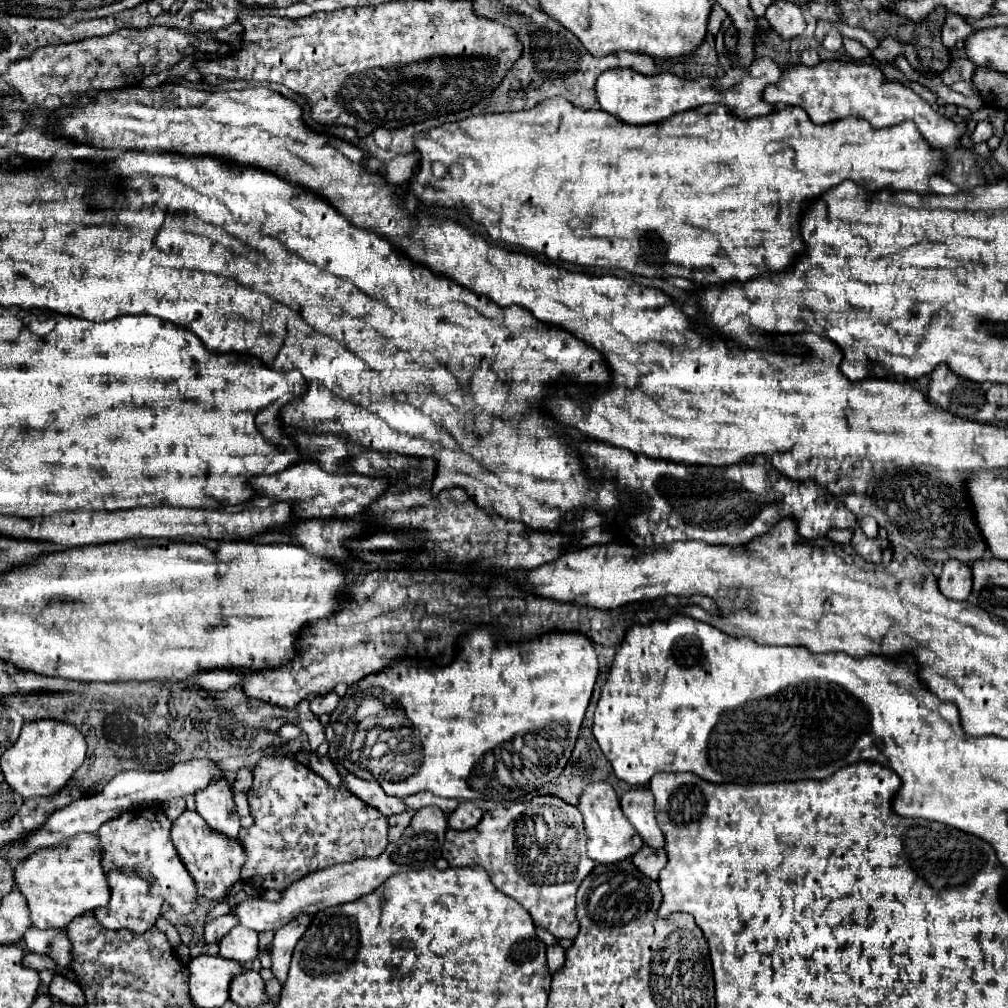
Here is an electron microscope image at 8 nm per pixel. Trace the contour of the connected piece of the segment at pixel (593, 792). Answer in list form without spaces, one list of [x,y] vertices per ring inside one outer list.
[[[599,782],[599,784],[589,784],[581,798],[579,798],[579,810],[585,820],[585,836],[587,836],[587,852],[589,858],[595,860],[597,864],[615,864],[621,860],[629,860],[635,852],[641,850],[643,840],[641,836],[633,830],[631,822],[625,818],[619,806],[619,798],[611,784]]]

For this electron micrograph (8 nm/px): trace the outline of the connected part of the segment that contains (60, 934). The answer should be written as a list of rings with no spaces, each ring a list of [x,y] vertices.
[[[31,926],[31,930],[27,930],[23,934],[23,940],[25,940],[29,952],[49,954],[51,960],[57,964],[57,968],[71,970],[73,946],[69,942],[69,936],[65,934],[65,928],[61,928],[61,930],[37,930]]]

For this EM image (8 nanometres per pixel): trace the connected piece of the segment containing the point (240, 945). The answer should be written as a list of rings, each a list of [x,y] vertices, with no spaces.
[[[239,924],[229,934],[225,934],[225,938],[217,942],[217,946],[221,958],[251,962],[257,956],[257,932]]]

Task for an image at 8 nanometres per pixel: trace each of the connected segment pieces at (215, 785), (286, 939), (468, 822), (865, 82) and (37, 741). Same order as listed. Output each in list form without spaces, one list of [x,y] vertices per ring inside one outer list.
[[[225,774],[195,794],[195,810],[211,828],[227,834],[229,838],[237,838],[241,822],[233,802],[233,784]]]
[[[301,914],[297,918],[293,918],[293,922],[287,922],[281,930],[275,932],[271,958],[273,958],[273,974],[279,982],[285,982],[293,948],[301,940],[301,934],[305,934],[305,930],[309,928],[311,920],[313,920],[311,914]]]
[[[461,802],[455,808],[455,812],[449,814],[449,826],[455,830],[469,830],[469,828],[477,826],[481,818],[483,818],[483,810],[477,804]]]
[[[825,60],[817,66],[795,64],[783,70],[781,82],[765,86],[763,98],[773,106],[801,106],[815,124],[827,124],[845,116],[857,116],[867,120],[873,128],[887,128],[913,120],[919,132],[933,148],[955,146],[965,134],[965,124],[955,124],[949,118],[937,114],[923,98],[919,98],[909,86],[889,82],[875,64],[855,64],[843,60]]]
[[[35,720],[25,722],[17,742],[1,756],[1,770],[9,786],[23,798],[35,796],[55,796],[73,776],[73,772],[85,760],[85,738],[83,734],[67,722],[61,720]]]

